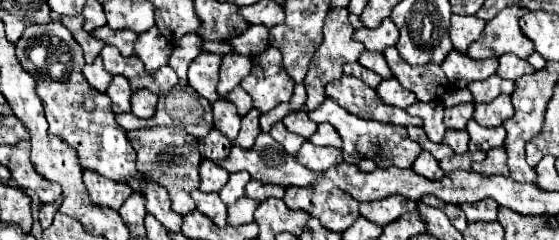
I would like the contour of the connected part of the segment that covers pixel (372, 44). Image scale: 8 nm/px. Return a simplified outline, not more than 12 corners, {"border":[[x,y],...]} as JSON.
{"border":[[392,19],[376,29],[358,29],[354,39],[368,51],[384,51],[398,41]]}

